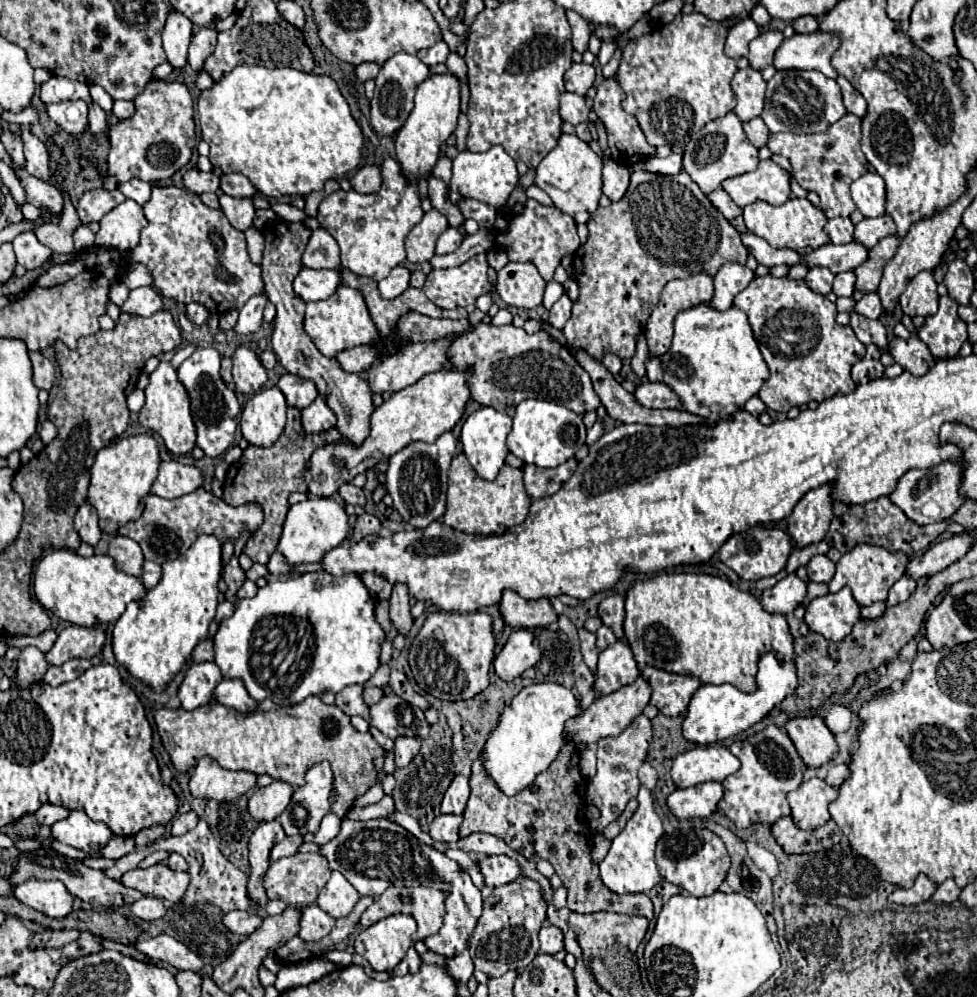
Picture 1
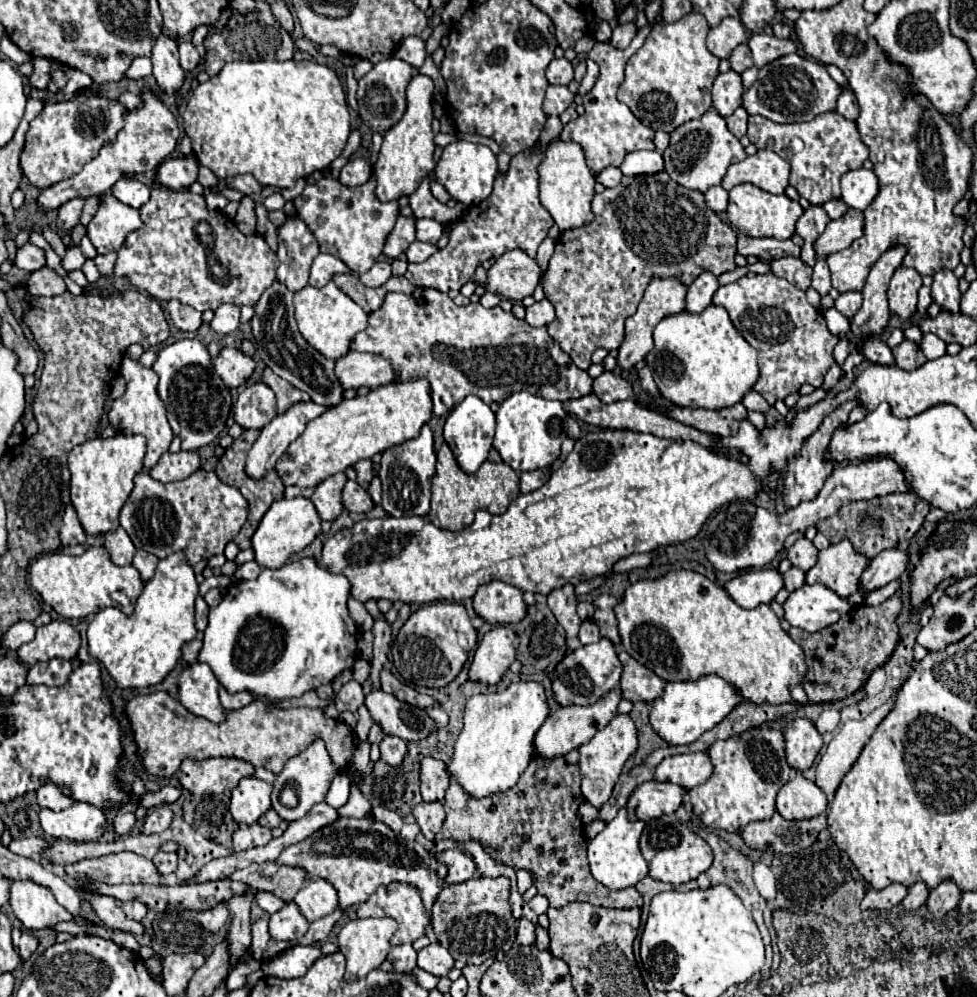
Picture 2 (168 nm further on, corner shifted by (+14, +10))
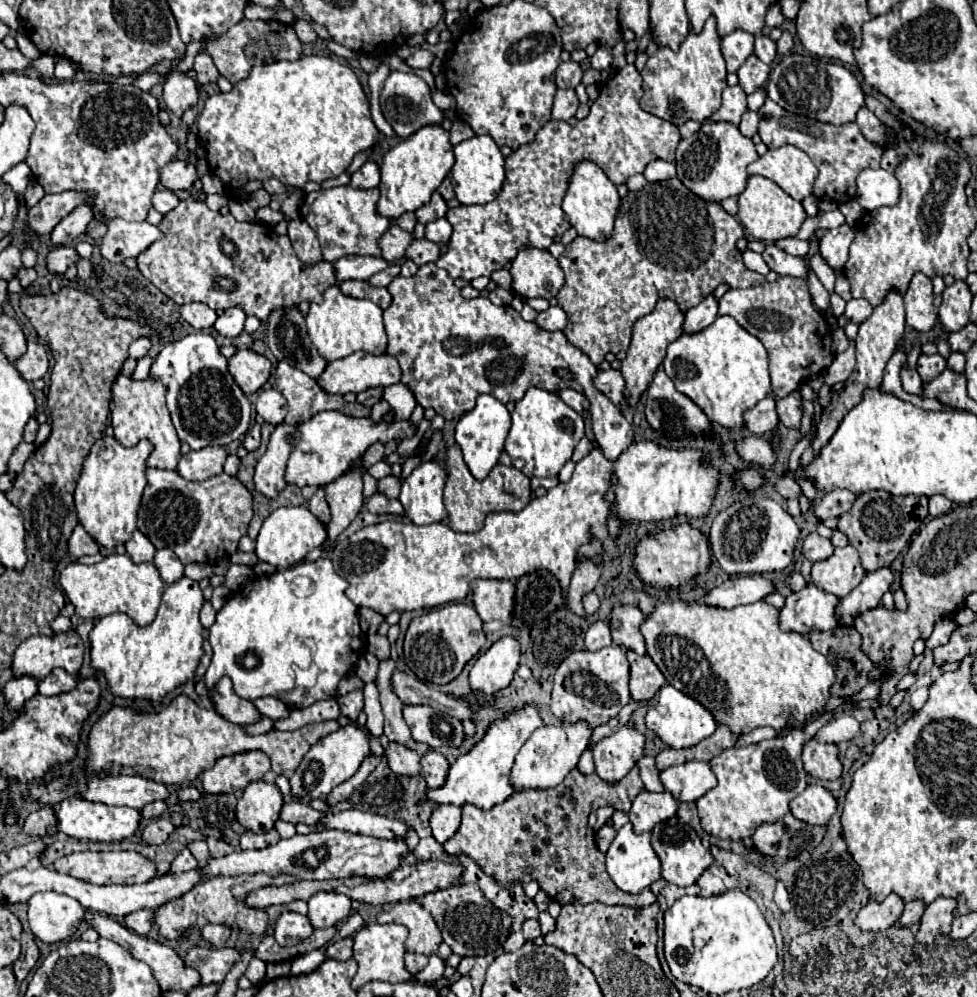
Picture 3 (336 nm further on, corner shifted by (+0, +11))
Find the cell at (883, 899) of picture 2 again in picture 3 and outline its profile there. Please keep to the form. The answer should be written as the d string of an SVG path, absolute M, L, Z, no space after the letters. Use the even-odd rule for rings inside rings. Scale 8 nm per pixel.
M890 894L882 904L870 898L870 902L856 914L854 924L862 932L884 932L900 918L902 910L904 910L904 902L896 894Z

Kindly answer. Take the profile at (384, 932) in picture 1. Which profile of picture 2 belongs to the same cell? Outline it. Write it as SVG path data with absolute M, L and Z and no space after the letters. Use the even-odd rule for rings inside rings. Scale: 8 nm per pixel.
M368 917L346 923L338 933L338 949L346 955L346 981L362 979L372 969L378 969L390 951L390 939L398 929L398 921L392 917Z

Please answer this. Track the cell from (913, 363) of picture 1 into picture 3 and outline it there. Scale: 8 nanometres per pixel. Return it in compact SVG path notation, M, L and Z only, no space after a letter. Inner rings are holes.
M920 354L918 358L918 374L922 376L922 382L932 382L940 372L946 370L946 360L940 354Z

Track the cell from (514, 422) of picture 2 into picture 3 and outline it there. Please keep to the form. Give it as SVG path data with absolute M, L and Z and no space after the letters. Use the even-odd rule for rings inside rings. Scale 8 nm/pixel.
M530 388L522 400L516 402L512 412L512 428L506 438L506 452L512 458L512 466L524 472L528 478L558 476L560 468L570 460L574 446L584 436L584 420L578 412L566 406L558 394L540 388Z

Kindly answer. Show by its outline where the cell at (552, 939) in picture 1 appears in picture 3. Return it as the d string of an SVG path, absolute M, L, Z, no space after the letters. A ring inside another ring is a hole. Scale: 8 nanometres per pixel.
M526 920L526 922L522 924L522 934L524 934L524 938L526 938L526 940L534 940L534 938L542 936L538 920Z

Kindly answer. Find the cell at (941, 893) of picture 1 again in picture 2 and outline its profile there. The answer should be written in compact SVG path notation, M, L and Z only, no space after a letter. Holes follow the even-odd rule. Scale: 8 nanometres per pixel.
M918 881L918 883L914 883L914 885L908 889L908 895L906 895L906 899L902 901L902 907L904 907L904 909L918 909L920 905L926 903L928 895L930 895L930 887L928 887L924 881Z

